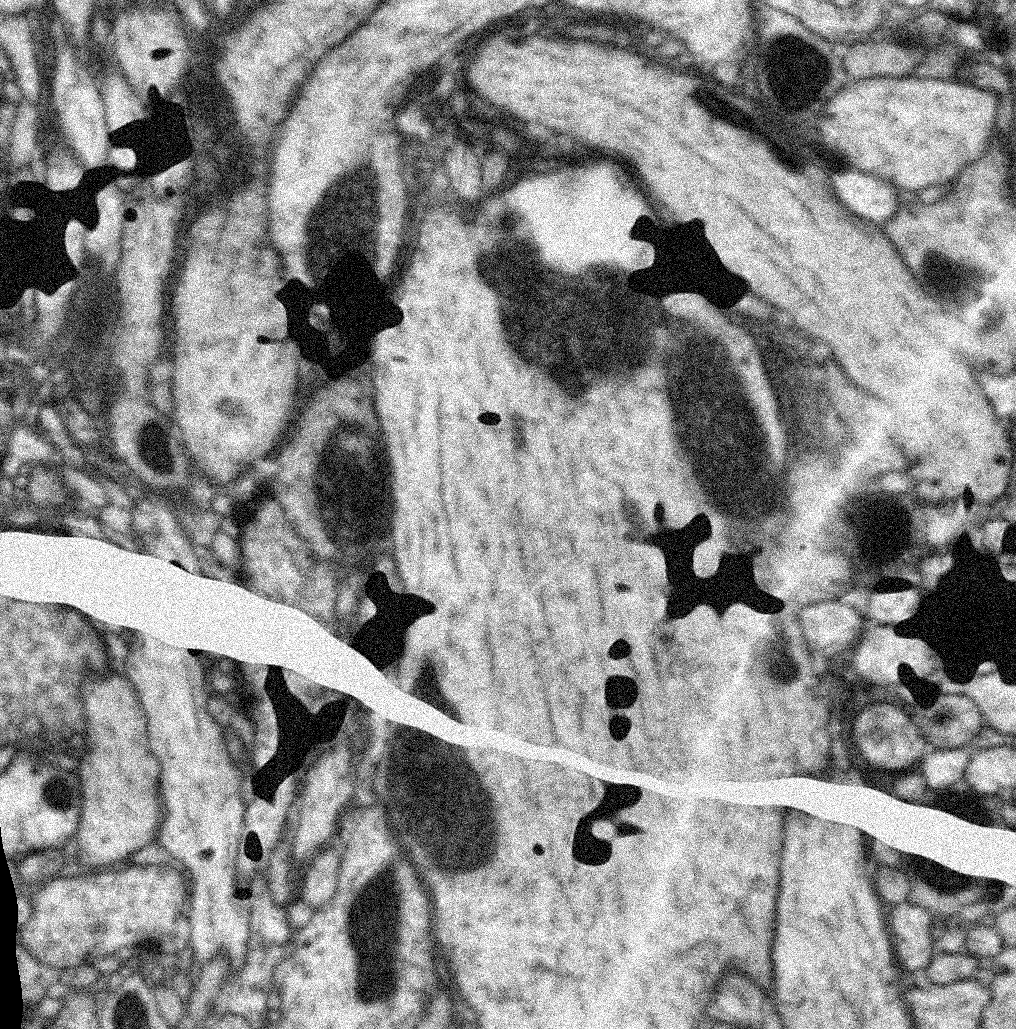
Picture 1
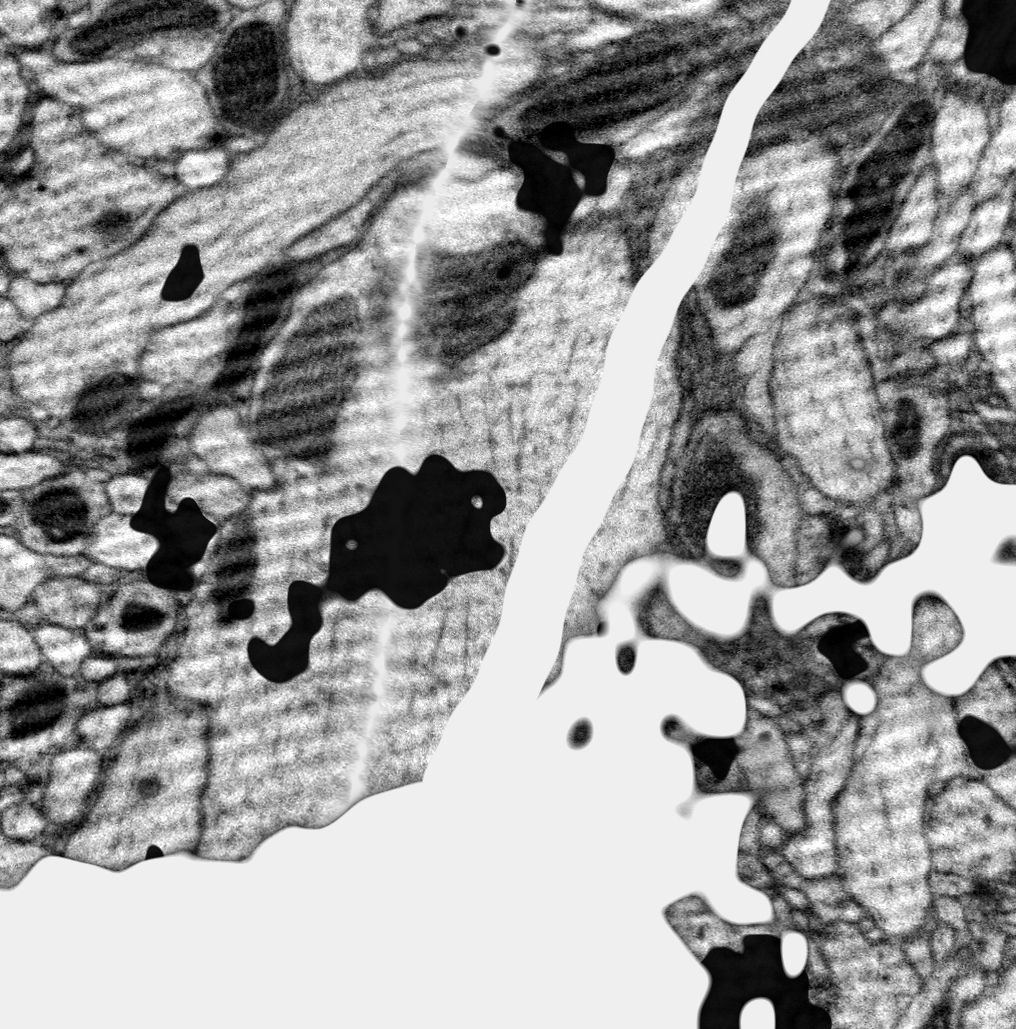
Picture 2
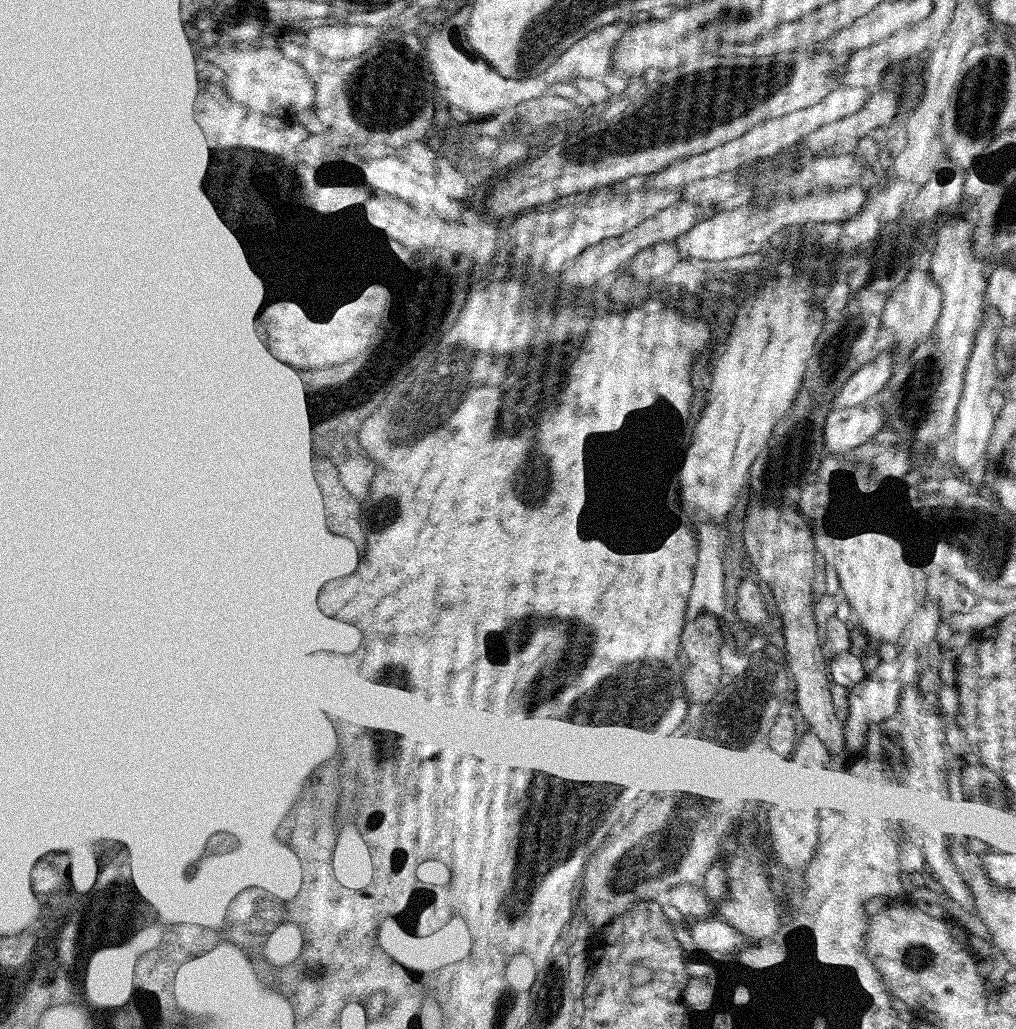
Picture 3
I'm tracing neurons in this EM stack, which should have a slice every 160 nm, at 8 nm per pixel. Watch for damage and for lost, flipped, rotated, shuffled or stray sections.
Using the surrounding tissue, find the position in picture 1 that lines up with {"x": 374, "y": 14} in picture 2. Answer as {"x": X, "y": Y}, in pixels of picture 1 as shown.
{"x": 663, "y": 17}

